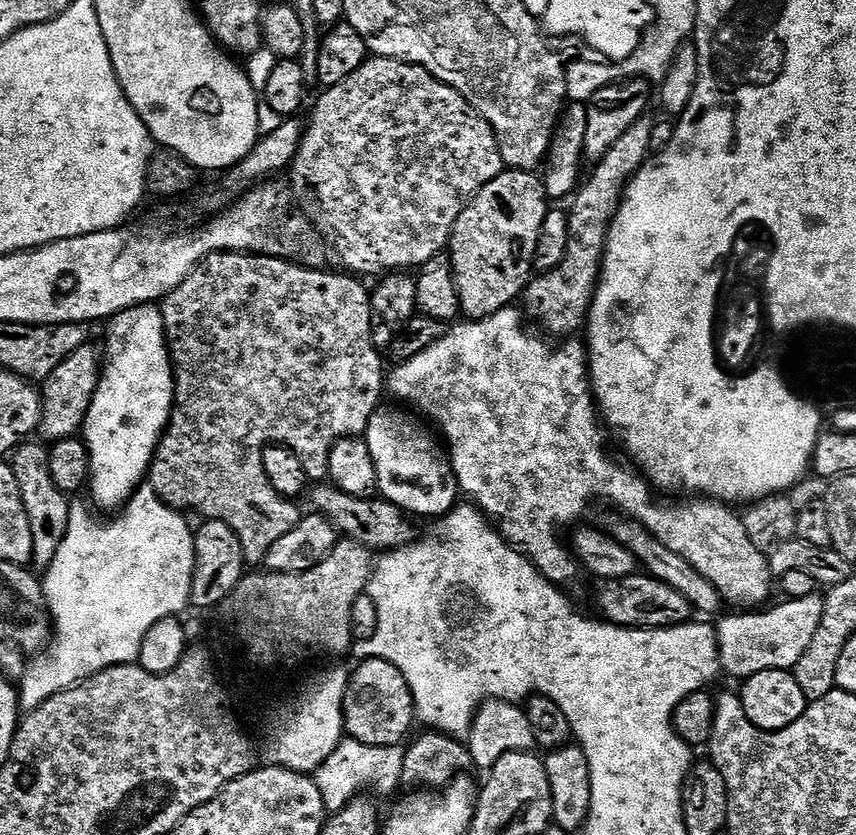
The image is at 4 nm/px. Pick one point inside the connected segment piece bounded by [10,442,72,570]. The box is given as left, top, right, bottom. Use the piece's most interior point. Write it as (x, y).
(48, 508)

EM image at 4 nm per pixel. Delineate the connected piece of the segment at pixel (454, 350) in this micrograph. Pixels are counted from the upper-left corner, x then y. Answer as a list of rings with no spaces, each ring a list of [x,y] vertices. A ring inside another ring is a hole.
[[[509,306],[498,310],[494,314],[490,314],[481,320],[465,319],[464,324],[456,322],[445,331],[444,337],[438,342],[434,342],[434,346],[430,346],[426,350],[422,350],[422,354],[418,354],[414,358],[405,360],[395,365],[396,369],[389,371],[386,376],[386,388],[396,400],[401,400],[409,409],[417,408],[421,412],[421,417],[429,416],[434,423],[440,424],[439,435],[444,435],[443,443],[446,445],[446,456],[452,465],[452,475],[456,477],[456,482],[461,493],[464,492],[469,501],[475,507],[479,508],[489,521],[494,522],[501,536],[512,545],[516,551],[521,552],[528,561],[541,572],[550,583],[557,586],[565,586],[576,576],[577,561],[574,559],[571,551],[567,547],[560,545],[560,536],[556,533],[556,527],[559,524],[575,525],[584,516],[584,511],[588,508],[591,500],[612,500],[614,509],[619,510],[623,515],[636,520],[639,524],[643,524],[649,532],[658,540],[666,541],[668,547],[672,548],[678,554],[682,554],[682,558],[686,558],[686,562],[690,562],[690,566],[694,566],[694,570],[698,570],[698,574],[702,574],[702,578],[706,578],[715,588],[720,591],[721,596],[729,605],[731,604],[758,604],[754,606],[764,606],[769,603],[768,595],[772,592],[772,584],[774,588],[774,577],[772,571],[768,568],[768,562],[763,551],[758,546],[754,546],[747,537],[746,528],[743,526],[742,519],[739,515],[735,516],[731,512],[731,507],[725,506],[723,503],[717,502],[711,498],[684,498],[681,504],[663,504],[660,500],[655,500],[653,489],[647,480],[635,467],[629,466],[627,463],[619,464],[618,461],[612,460],[612,456],[608,453],[608,440],[605,429],[602,427],[601,421],[598,419],[598,410],[594,405],[594,397],[592,395],[592,385],[590,383],[590,373],[588,370],[588,357],[586,348],[583,343],[580,344],[576,338],[569,339],[561,348],[552,349],[547,344],[549,341],[543,335],[535,336],[532,332],[524,329],[526,325],[525,317],[522,315],[521,309],[516,306]]]

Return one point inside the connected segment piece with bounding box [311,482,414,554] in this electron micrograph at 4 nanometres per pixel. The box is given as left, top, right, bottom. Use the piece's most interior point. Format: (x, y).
(378, 525)

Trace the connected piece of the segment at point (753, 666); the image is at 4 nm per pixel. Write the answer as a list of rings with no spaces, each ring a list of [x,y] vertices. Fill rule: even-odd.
[[[819,593],[804,598],[787,599],[772,608],[758,610],[756,614],[732,614],[715,625],[716,647],[719,650],[721,669],[745,680],[766,669],[795,669],[802,654],[809,648],[821,625],[825,610],[824,599]]]

